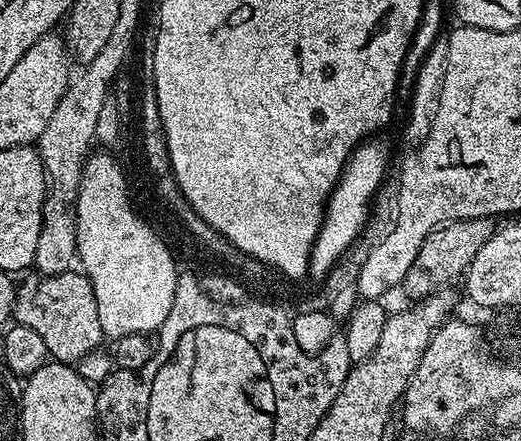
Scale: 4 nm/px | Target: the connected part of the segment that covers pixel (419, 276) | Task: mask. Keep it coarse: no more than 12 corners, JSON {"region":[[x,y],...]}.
{"region":[[494,217],[452,220],[419,246],[404,291],[434,295],[460,281]]}

